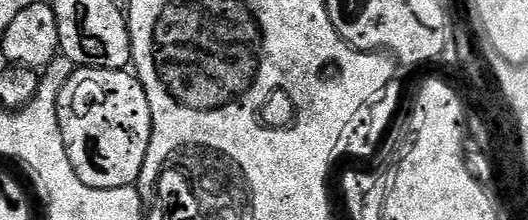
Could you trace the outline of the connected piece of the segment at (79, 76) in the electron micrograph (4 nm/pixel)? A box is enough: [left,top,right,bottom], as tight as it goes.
[56,67,152,188]

